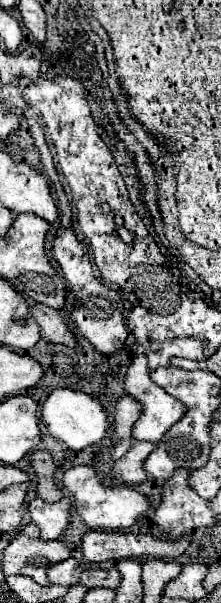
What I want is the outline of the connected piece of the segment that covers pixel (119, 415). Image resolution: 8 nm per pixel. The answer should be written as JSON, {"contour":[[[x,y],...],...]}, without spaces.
{"contour":[[[122,396],[116,402],[116,408],[114,408],[114,448],[110,452],[112,460],[122,458],[124,452],[128,452],[130,442],[132,442],[130,430],[132,430],[132,424],[136,422],[136,418],[140,416],[140,412],[142,412],[142,406],[136,400],[132,400],[130,396]]]}

